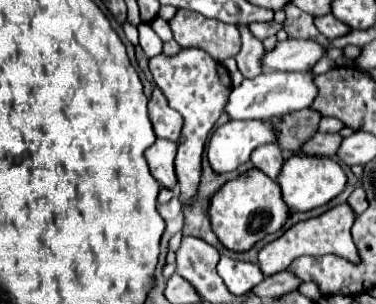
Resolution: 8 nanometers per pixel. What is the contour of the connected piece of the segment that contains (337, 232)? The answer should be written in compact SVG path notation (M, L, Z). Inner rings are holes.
M341 203L341 205L329 209L327 213L319 215L319 217L313 217L313 219L307 219L307 221L301 221L301 223L293 225L279 239L267 243L259 251L259 267L261 267L263 275L269 277L269 275L275 275L279 271L285 271L301 255L327 255L327 253L333 253L333 255L339 255L339 257L345 257L345 259L351 259L351 261L359 259L357 249L355 249L353 239L351 239L353 219L355 219L353 209L347 207L347 203Z

